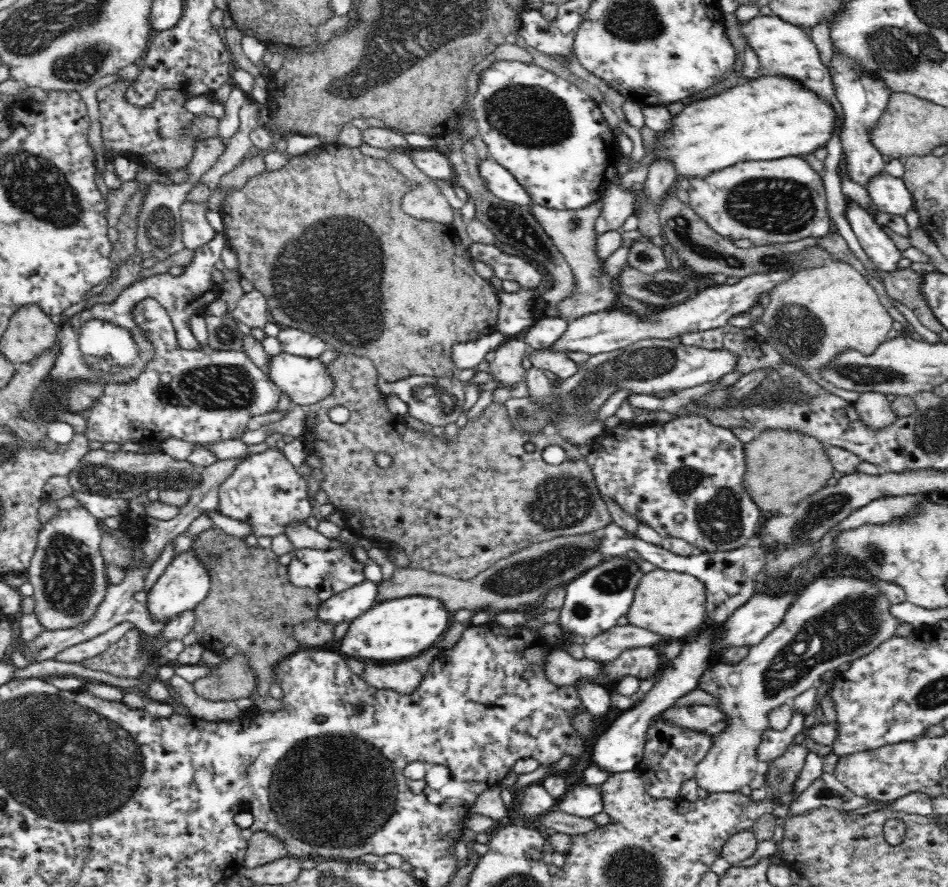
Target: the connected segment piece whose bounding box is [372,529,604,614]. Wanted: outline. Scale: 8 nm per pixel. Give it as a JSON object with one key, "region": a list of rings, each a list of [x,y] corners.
{"region":[[[601,529],[582,536],[560,536],[532,544],[518,554],[501,558],[476,578],[467,580],[441,576],[440,573],[423,569],[398,568],[389,580],[378,585],[378,594],[372,606],[405,596],[422,595],[439,598],[452,614],[462,608],[478,611],[489,607],[497,612],[516,610],[518,606],[538,602],[546,590],[566,585],[588,570],[599,566],[604,560],[597,547],[603,535],[604,530]]]}

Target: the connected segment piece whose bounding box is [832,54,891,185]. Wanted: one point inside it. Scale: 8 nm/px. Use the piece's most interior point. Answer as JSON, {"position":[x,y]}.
{"position":[863,98]}

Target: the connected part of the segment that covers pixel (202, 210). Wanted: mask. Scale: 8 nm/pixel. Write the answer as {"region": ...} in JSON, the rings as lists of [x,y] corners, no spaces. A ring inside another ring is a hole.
{"region":[[[186,200],[181,204],[182,232],[184,244],[190,250],[196,250],[210,242],[218,234],[208,222],[206,202]]]}

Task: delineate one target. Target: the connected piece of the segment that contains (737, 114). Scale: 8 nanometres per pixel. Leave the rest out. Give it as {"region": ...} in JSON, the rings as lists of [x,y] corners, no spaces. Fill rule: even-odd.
{"region":[[[759,76],[745,84],[734,86],[718,96],[694,102],[682,108],[678,114],[670,114],[672,126],[656,132],[651,155],[654,162],[667,162],[675,168],[676,178],[703,179],[714,172],[732,167],[744,160],[777,160],[788,156],[811,156],[816,148],[822,148],[832,136],[838,116],[834,106],[827,104],[818,94],[809,92],[799,82],[788,77]]]}

